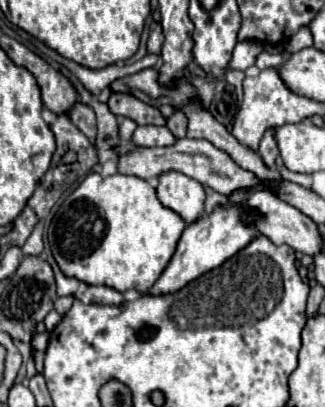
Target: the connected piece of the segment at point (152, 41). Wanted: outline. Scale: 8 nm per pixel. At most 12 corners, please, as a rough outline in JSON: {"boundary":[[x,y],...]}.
{"boundary":[[160,24],[150,26],[148,52],[160,54],[162,28]]}

